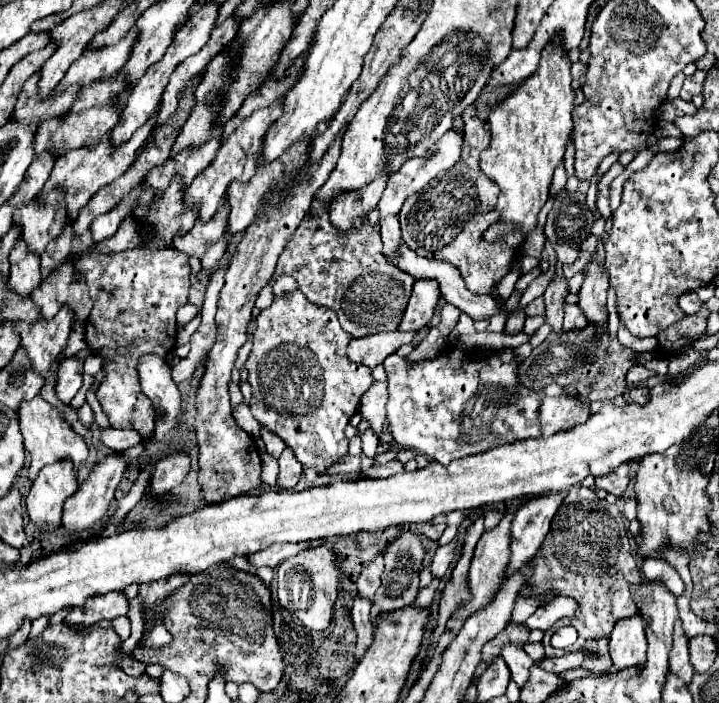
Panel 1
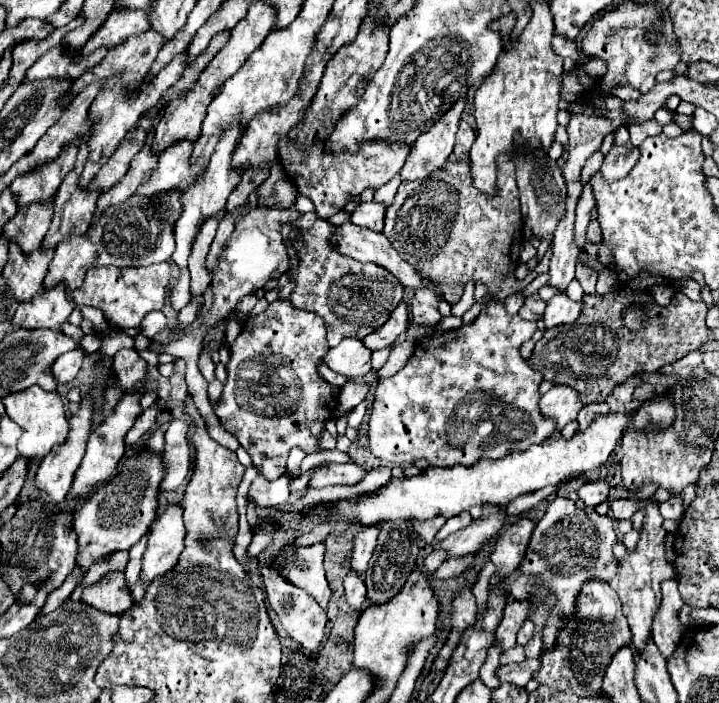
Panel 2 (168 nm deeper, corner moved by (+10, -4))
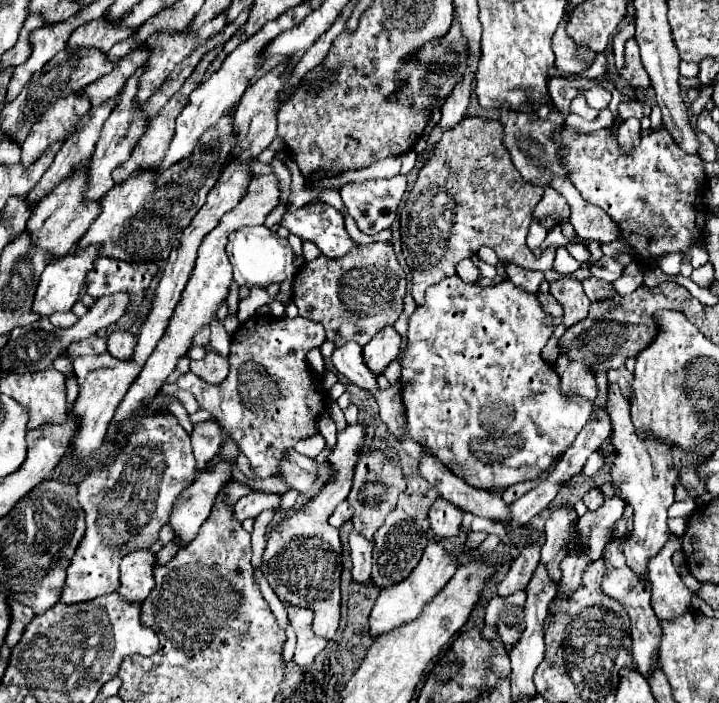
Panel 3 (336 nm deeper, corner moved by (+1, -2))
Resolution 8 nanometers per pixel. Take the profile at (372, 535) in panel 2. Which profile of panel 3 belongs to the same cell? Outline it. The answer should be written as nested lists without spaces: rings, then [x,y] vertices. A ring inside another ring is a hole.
[[[371,449],[363,453],[355,465],[353,489],[347,497],[347,501],[355,509],[355,515],[353,515],[355,529],[361,531],[361,535],[365,535],[369,541],[373,541],[375,531],[381,527],[389,511],[393,511],[393,507],[397,505],[397,497],[401,491],[405,491],[405,477],[397,459],[385,455],[381,449]]]

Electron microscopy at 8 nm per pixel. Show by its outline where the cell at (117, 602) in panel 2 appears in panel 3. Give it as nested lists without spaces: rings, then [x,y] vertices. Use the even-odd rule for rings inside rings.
[[[149,549],[129,553],[121,561],[121,587],[117,589],[117,593],[131,603],[145,601],[151,589],[155,587],[153,579],[155,563],[157,557]]]

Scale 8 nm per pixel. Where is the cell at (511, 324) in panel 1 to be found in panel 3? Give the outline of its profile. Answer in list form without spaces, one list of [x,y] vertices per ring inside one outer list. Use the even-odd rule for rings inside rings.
[[[517,265],[505,267],[505,269],[507,269],[507,279],[525,291],[539,291],[541,281],[545,279],[541,271],[529,271],[529,269],[523,269]]]

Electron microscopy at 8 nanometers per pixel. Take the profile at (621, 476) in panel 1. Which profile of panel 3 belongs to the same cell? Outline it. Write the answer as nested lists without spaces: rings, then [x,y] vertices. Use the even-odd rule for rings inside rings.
[[[589,489],[585,495],[583,495],[583,503],[587,505],[589,511],[595,511],[601,507],[603,503],[603,493],[599,489]]]

